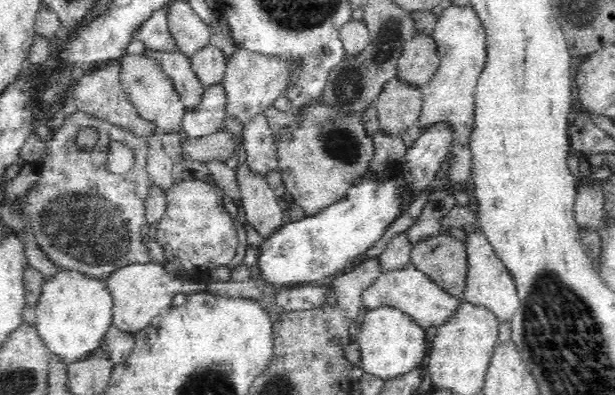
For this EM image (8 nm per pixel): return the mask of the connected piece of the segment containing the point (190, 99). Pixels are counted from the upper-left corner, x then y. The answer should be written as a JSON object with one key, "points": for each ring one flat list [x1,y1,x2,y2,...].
{"points":[[147,50,147,52,153,54,163,64,163,72,169,74,169,77,174,81,175,89,184,105,186,114,197,111,199,105,201,105,205,87,193,71,190,59,180,51,163,53]]}

